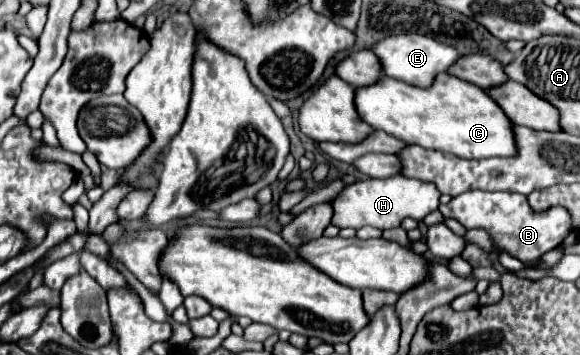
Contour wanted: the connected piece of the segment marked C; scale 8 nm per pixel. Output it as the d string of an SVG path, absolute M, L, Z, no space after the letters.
M442 73L430 89L420 89L384 75L382 81L356 89L356 105L362 121L410 145L446 151L462 159L518 155L514 123L502 107L478 85L470 85L450 73Z

